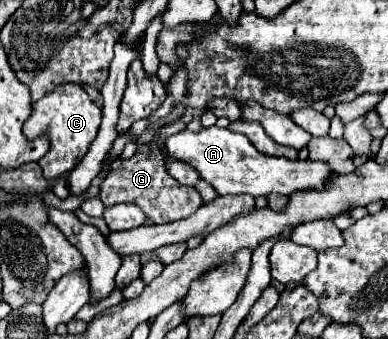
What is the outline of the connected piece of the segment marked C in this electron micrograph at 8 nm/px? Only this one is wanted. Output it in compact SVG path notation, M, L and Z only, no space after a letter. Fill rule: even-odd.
M59 85L59 89L53 89L47 93L47 97L41 97L33 103L33 115L25 121L23 133L33 139L39 135L47 135L51 139L49 153L39 161L43 169L45 179L57 179L69 171L85 157L89 145L97 137L101 123L101 109L91 101L91 97L85 93L81 85Z

